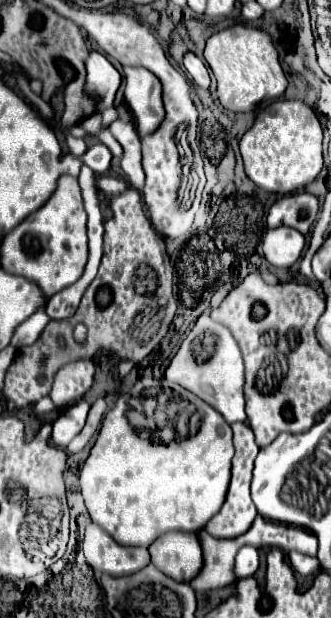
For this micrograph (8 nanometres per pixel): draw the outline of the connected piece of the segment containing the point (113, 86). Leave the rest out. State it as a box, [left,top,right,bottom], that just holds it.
[86,51,120,107]

